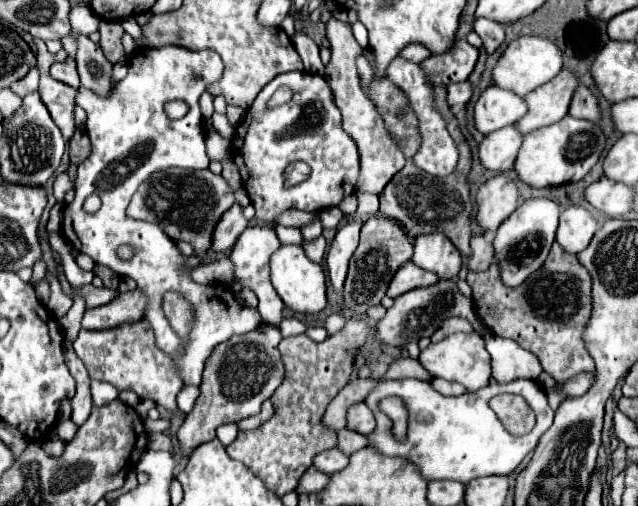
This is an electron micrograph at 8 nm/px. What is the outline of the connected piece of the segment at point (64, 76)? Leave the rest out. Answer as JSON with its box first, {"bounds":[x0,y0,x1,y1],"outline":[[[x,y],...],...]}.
{"bounds":[52,60,80,88],"outline":[[[72,60],[72,64],[54,64],[52,66],[52,76],[72,88],[80,88],[80,80],[78,80],[78,72],[76,72],[76,62]]]}

